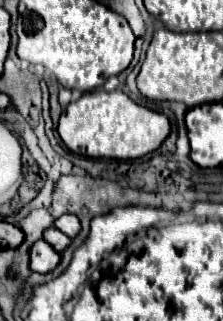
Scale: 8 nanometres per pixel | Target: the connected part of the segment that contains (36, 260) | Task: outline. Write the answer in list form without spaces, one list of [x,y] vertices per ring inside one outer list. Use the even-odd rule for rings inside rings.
[[[38,240],[32,248],[30,248],[30,268],[34,272],[40,272],[40,274],[46,274],[50,270],[54,270],[54,266],[60,262],[60,256],[58,252],[46,244],[44,240]]]

